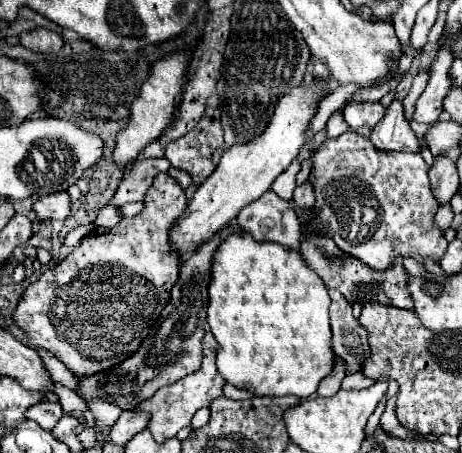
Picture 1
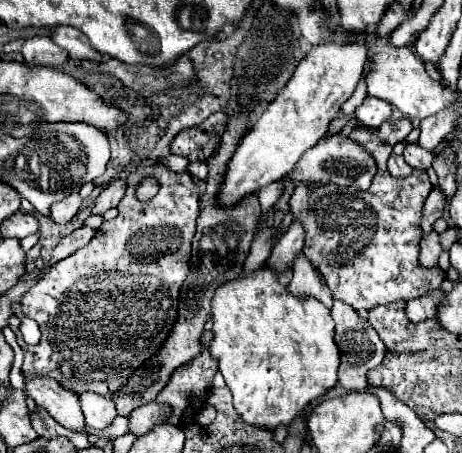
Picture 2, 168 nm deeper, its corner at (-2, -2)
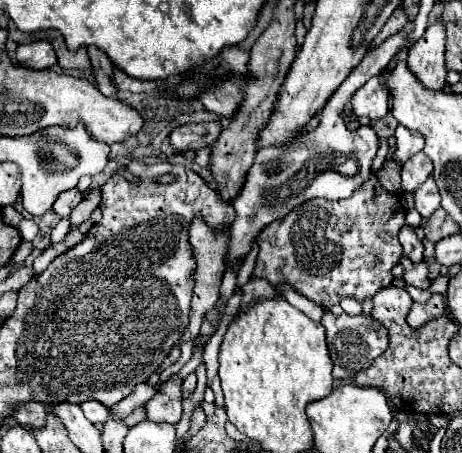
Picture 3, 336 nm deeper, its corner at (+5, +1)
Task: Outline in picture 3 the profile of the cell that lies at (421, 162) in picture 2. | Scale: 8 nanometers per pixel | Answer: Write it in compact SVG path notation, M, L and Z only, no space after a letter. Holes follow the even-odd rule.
M424 151L410 157L402 167L402 189L412 191L418 189L428 177L432 175L432 161L426 157Z

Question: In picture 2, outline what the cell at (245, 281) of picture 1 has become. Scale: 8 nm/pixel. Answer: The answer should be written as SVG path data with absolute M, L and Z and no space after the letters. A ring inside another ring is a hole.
M267 264L255 270L255 278L235 278L219 286L213 296L213 340L211 354L219 362L227 388L233 394L233 406L249 424L275 428L277 424L289 424L305 404L323 396L337 384L339 348L333 340L335 322L329 308L313 296L295 296L289 292L291 270L277 272Z

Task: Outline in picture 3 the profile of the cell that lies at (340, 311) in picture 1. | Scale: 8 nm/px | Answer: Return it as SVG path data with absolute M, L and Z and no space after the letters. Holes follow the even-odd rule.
M324 311L322 325L326 327L326 343L334 361L334 379L354 377L358 371L370 367L372 361L380 357L388 347L388 329L372 315L342 313L340 317L334 317L330 311Z

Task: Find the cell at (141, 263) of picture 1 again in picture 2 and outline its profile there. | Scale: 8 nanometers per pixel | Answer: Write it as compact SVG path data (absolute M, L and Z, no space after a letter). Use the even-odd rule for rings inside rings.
M161 164L143 166L143 168L139 168L137 172L129 174L129 178L127 178L127 194L125 194L123 200L119 202L117 210L119 210L117 218L111 220L111 222L103 222L101 228L97 230L95 238L93 238L85 248L77 250L75 254L71 254L71 256L67 256L67 258L63 258L63 260L59 260L59 262L55 262L55 264L49 268L49 272L47 272L31 290L27 290L27 292L23 294L23 298L21 298L21 310L23 310L25 316L31 316L31 318L39 324L39 328L41 328L41 342L39 342L37 346L29 346L29 344L23 342L21 332L19 332L19 324L21 324L19 316L11 316L11 324L9 324L11 330L17 334L19 346L25 350L23 372L29 374L29 376L31 376L31 374L33 374L33 376L51 376L51 378L59 380L59 384L63 384L65 388L69 388L69 390L73 390L73 392L77 392L77 394L89 390L89 392L97 392L97 394L109 396L109 394L117 392L117 390L127 382L127 376L129 376L135 368L139 368L139 364L143 364L145 360L149 360L149 358L161 348L163 340L167 338L167 334L169 334L169 330L171 330L171 326L173 326L173 322L175 322L175 316L177 316L179 288L181 288L181 284L183 284L183 280L187 278L187 272L189 272L191 240L193 240L193 234L195 234L195 222L197 222L197 216L199 216L199 188L195 186L193 178L191 178L187 172L173 172L173 170L169 170L169 168L161 166ZM147 176L151 176L151 178L155 178L155 180L159 182L159 192L155 194L153 200L141 202L141 200L135 198L135 190L137 190L139 182L141 182L143 178L147 178Z

